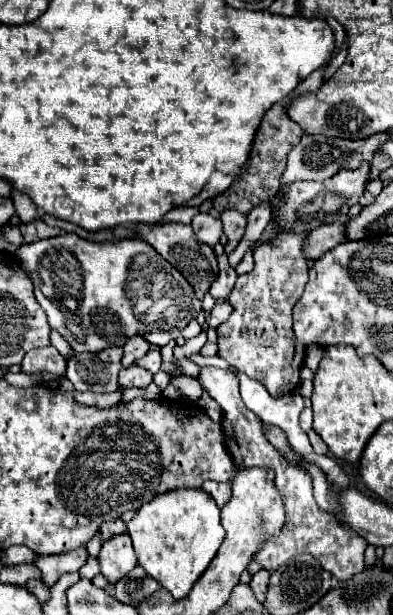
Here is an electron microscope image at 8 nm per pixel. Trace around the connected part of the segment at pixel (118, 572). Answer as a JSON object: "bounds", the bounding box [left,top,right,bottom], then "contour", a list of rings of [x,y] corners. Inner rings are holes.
{"bounds":[98,534,136,584],"contour":[[[120,534],[104,540],[98,560],[100,560],[100,572],[108,578],[110,584],[116,584],[116,580],[120,580],[136,566],[136,554],[132,550],[130,536]]]}

